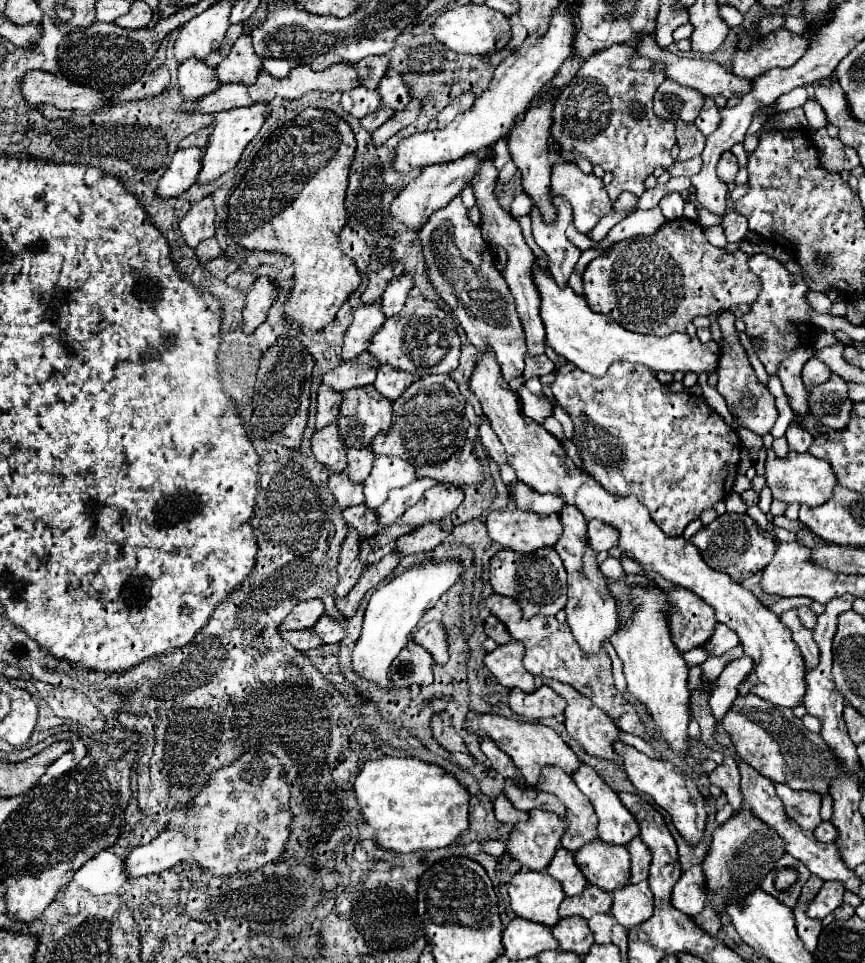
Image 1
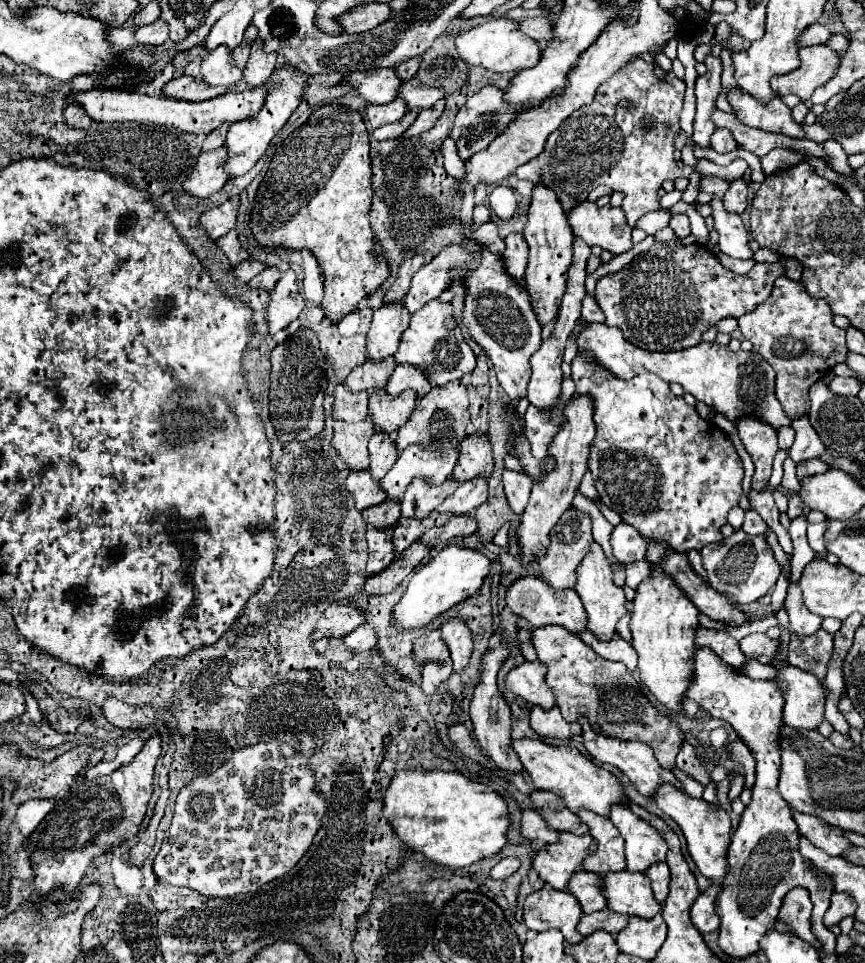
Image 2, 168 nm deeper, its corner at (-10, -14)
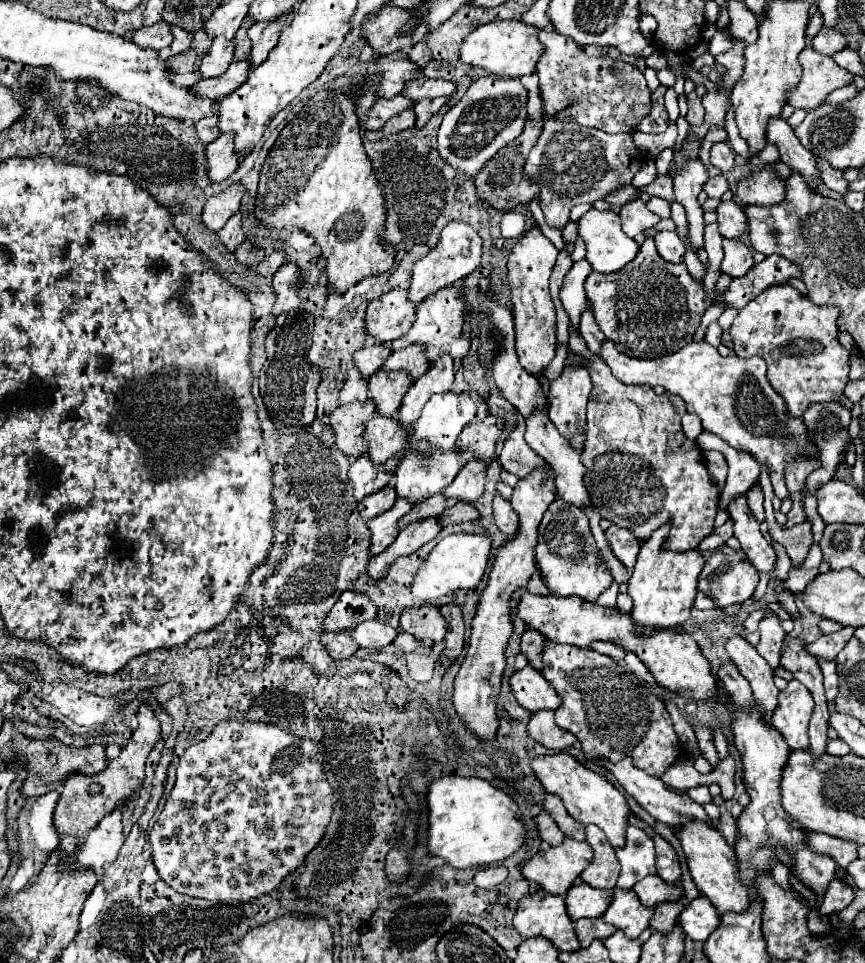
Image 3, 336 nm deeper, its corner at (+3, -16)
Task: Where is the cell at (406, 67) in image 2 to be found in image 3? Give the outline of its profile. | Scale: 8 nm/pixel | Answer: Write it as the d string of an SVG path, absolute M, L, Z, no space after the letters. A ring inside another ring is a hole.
M424 40L416 42L416 44L408 50L408 56L410 56L410 60L412 60L412 62L420 64L422 68L430 62L430 52L428 52L428 48L426 48L426 42L424 42Z

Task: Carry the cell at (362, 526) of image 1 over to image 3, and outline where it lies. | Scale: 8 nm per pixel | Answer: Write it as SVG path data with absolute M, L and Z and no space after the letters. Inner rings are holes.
M388 484L386 488L374 492L374 496L366 496L366 500L358 502L358 512L364 520L370 520L374 516L384 514L386 510L392 508L392 504L396 502L396 492L394 488Z

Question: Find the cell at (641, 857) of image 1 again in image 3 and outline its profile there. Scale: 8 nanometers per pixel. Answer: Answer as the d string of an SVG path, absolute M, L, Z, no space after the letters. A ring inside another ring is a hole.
M650 874L638 884L634 884L634 892L638 894L640 902L650 908L666 900L678 900L682 896L682 890L678 886L666 884L658 874Z

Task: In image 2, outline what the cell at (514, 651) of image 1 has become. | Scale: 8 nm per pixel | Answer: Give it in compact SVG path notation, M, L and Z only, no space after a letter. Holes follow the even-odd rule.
M525 662L511 670L507 674L507 688L521 696L523 700L543 706L543 708L553 708L555 706L555 692L545 684L545 674L547 666L543 662Z

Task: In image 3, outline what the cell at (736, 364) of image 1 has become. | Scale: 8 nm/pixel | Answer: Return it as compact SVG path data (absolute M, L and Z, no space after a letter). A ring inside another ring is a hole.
M754 484L744 496L746 496L746 500L748 500L748 506L750 506L754 518L756 518L758 522L762 522L762 520L764 520L764 508L762 508L764 496L762 496L762 488L760 488L758 484Z

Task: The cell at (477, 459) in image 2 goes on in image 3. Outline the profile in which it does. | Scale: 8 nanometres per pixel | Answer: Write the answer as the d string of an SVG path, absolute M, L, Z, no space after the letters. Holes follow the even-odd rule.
M486 416L484 420L468 424L458 440L456 440L456 452L462 452L468 456L478 456L480 460L490 460L494 456L494 444L500 436L504 426L504 420L498 420L494 416Z

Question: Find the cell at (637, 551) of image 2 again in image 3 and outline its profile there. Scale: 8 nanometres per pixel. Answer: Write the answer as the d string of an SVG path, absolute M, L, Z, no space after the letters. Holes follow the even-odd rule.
M610 526L604 534L606 534L608 542L610 542L610 548L612 548L614 556L628 570L632 570L634 564L636 564L636 556L638 556L638 550L640 550L640 542L628 530L618 528L618 526Z

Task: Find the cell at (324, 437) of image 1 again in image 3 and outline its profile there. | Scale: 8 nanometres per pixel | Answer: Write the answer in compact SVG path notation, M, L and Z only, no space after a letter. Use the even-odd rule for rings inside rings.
M364 400L364 402L338 406L330 414L330 426L336 436L336 444L350 460L356 460L366 452L362 434L364 434L366 422L374 416L374 412L376 412L374 402Z

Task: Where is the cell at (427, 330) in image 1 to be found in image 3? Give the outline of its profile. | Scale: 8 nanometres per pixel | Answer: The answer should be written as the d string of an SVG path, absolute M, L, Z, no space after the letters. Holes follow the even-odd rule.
M454 286L442 288L434 294L430 294L426 300L422 300L422 304L416 306L416 322L404 336L394 340L390 344L390 348L402 350L410 344L418 344L418 346L424 346L428 362L438 360L438 356L442 356L442 354L450 354L454 360L464 360L464 356L468 354L468 348L470 348L466 314L468 314L468 308L460 296L460 288L454 288Z

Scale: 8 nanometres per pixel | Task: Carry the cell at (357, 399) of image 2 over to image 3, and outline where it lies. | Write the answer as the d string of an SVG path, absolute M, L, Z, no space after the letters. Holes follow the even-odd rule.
M352 368L340 390L340 404L350 404L354 400L366 400L366 398L368 398L366 380L358 374L356 368Z

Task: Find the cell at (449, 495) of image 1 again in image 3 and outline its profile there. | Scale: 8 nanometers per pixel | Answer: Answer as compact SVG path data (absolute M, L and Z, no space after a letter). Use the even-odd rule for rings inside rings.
M472 458L454 478L454 482L442 492L448 500L454 498L458 502L476 502L478 496L484 492L484 476L486 476L486 462Z

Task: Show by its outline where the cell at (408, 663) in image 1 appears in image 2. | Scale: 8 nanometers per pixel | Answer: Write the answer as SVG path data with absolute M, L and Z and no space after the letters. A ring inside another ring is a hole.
M429 630L413 640L413 656L419 664L427 662L447 662L449 648L441 638L441 630Z

